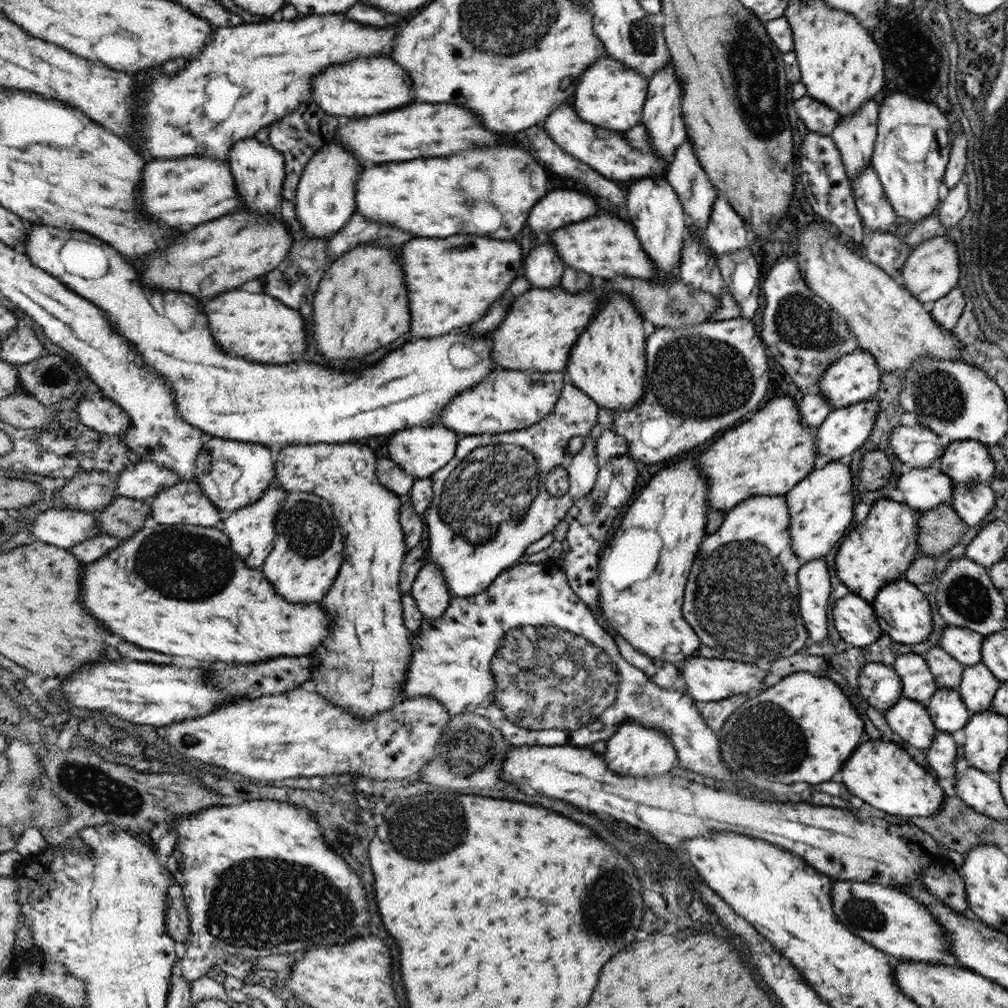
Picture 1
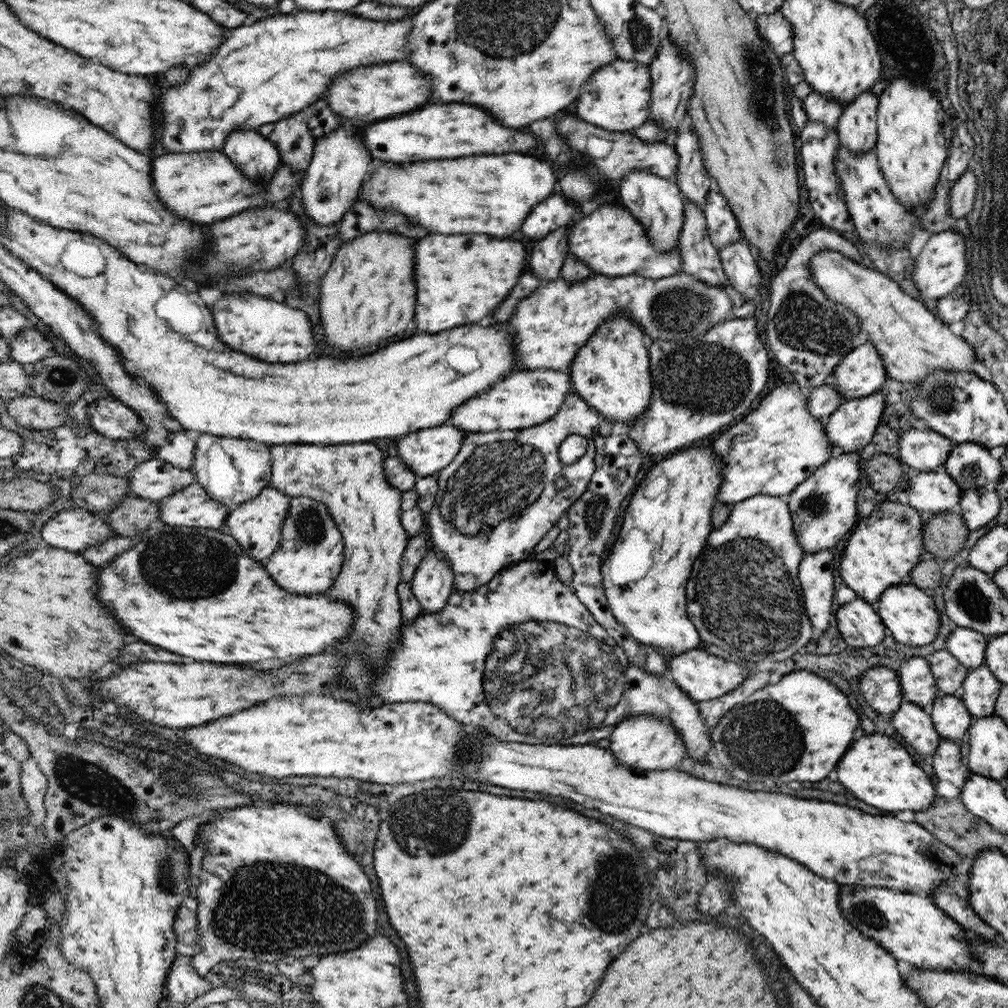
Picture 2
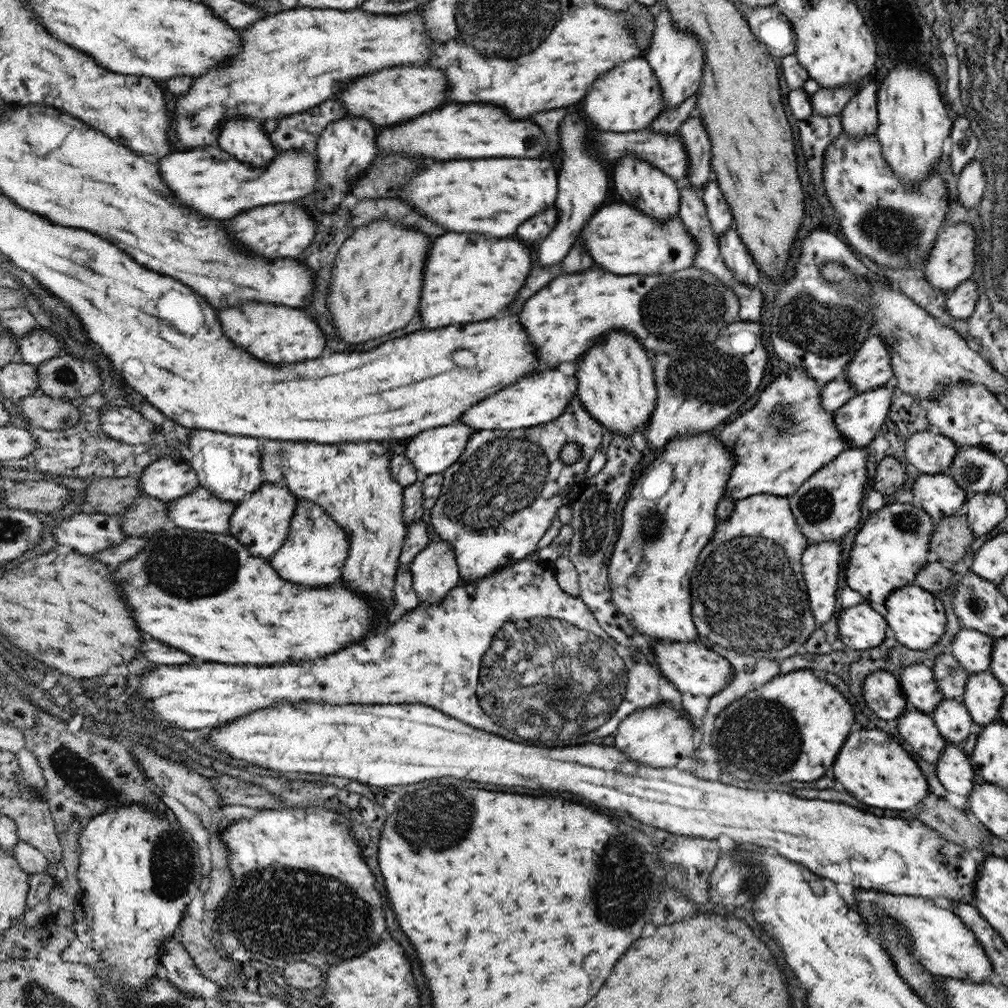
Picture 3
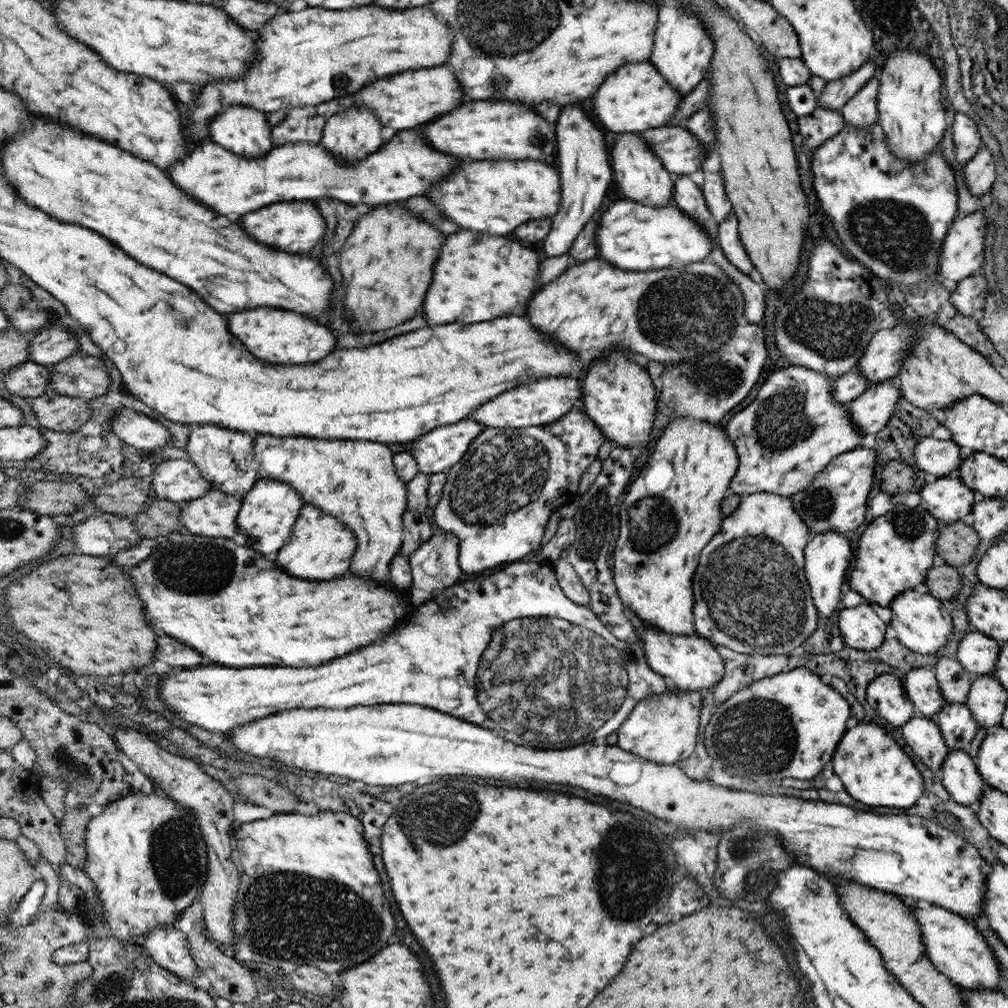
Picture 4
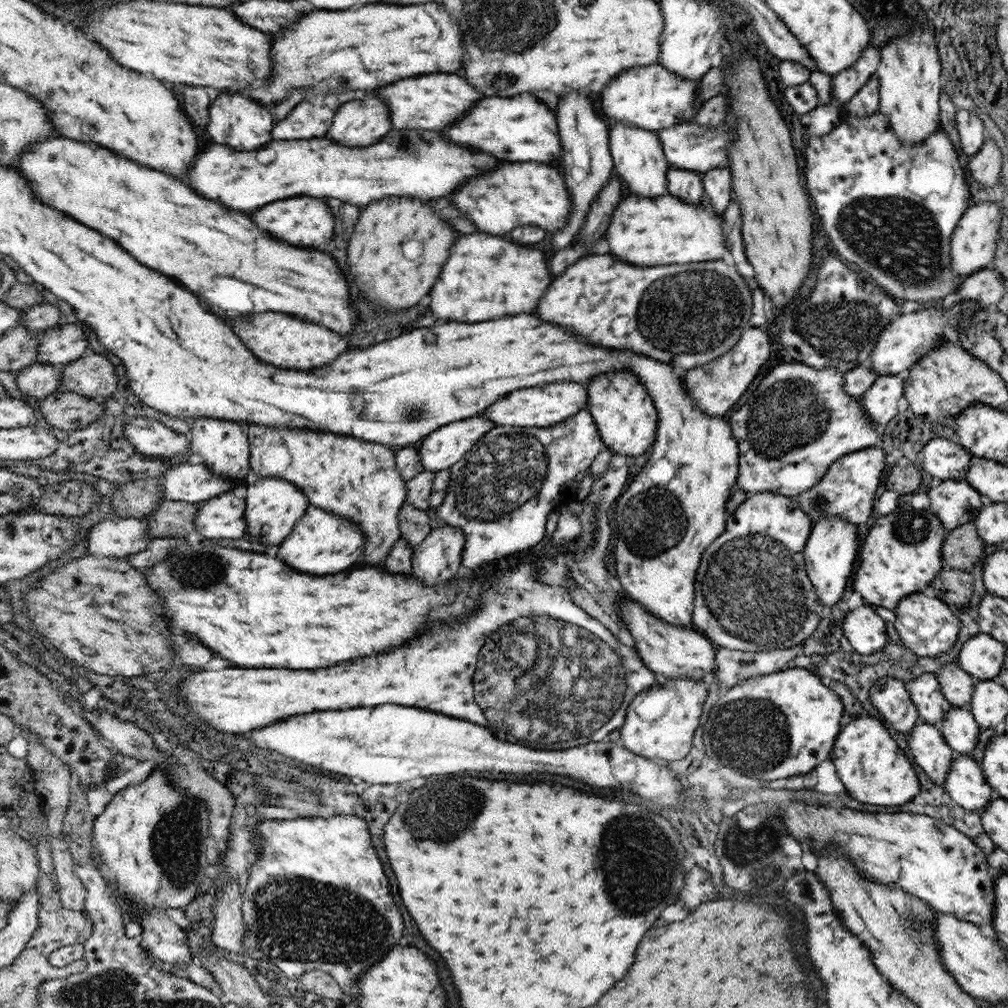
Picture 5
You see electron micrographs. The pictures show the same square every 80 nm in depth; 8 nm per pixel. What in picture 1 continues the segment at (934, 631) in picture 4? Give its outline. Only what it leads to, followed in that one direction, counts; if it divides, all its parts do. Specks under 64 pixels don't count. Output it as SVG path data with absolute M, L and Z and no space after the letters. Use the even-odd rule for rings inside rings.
M902 578L881 588L877 598L871 602L877 620L881 622L884 632L893 639L894 643L920 644L932 634L932 610L926 599L926 593L927 589L916 588L910 581Z

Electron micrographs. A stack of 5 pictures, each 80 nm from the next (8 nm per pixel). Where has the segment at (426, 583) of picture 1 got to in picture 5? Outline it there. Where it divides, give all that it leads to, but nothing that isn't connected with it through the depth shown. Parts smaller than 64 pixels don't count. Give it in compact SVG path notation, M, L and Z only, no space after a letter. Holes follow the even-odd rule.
M442 525L413 548L412 574L426 584L438 584L456 578L463 571L464 531Z

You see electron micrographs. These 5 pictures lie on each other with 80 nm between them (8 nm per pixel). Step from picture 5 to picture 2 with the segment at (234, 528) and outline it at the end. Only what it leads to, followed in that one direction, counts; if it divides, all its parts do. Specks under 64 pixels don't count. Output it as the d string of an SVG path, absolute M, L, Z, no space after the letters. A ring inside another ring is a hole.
M196 482L159 501L160 523L224 530L230 508L209 496Z

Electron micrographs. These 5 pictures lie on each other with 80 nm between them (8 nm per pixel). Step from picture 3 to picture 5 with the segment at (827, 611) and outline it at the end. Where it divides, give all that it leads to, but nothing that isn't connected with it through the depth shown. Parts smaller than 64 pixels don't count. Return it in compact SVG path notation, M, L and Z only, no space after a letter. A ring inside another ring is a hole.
M824 516L821 522L812 523L810 544L806 544L805 563L808 565L809 579L818 596L826 608L832 608L844 594L846 578L852 572L856 552L858 552L858 527L857 524L839 519L837 516Z

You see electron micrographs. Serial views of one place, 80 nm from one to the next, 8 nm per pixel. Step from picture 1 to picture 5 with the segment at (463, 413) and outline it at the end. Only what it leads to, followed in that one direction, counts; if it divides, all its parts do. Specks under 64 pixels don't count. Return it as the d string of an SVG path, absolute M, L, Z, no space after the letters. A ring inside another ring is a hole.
M562 381L560 384L521 388L518 392L510 392L510 396L504 396L498 404L492 404L482 416L494 421L495 426L546 428L587 409L588 400L589 391L585 384L576 384L576 381Z

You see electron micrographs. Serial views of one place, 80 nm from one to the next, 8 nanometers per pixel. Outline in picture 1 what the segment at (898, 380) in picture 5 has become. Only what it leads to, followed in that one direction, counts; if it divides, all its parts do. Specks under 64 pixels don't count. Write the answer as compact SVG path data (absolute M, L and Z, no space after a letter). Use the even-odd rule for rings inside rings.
M874 398L865 403L831 411L825 423L816 428L815 443L818 454L816 467L822 467L830 461L844 460L844 458L847 460L853 452L856 452L868 440L879 409L878 399Z

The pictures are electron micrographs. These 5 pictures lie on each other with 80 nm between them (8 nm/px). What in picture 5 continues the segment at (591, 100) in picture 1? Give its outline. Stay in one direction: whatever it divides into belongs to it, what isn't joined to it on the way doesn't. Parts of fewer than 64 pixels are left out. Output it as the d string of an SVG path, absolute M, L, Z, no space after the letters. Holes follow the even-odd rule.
M660 64L629 68L622 71L620 75L617 75L606 85L606 88L602 89L600 104L602 104L603 115L606 115L611 123L628 123L651 131L675 127L684 122L692 122L700 107L702 107L697 102L699 81L683 79Z

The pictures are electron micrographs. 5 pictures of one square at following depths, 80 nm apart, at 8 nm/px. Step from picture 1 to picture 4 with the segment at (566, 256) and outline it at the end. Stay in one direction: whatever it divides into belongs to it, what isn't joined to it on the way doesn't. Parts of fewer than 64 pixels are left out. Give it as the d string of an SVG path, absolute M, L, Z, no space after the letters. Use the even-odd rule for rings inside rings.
M622 199L613 202L599 222L596 244L600 256L610 264L627 271L646 272L661 268L684 268L686 265L709 260L713 240L698 219L676 204L655 207L640 201Z

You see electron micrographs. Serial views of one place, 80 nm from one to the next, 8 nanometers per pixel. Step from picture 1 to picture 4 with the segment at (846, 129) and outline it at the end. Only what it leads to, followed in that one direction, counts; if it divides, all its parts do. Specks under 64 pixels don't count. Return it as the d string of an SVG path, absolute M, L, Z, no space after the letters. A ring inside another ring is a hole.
M874 76L841 108L846 125L864 128L878 122L878 89L879 79Z

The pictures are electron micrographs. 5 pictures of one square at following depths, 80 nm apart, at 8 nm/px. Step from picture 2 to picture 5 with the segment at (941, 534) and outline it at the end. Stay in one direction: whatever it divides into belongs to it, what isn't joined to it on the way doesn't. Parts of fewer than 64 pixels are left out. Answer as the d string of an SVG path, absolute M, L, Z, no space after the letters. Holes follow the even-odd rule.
M966 523L948 532L942 556L950 568L970 572L982 560L984 546L976 525Z

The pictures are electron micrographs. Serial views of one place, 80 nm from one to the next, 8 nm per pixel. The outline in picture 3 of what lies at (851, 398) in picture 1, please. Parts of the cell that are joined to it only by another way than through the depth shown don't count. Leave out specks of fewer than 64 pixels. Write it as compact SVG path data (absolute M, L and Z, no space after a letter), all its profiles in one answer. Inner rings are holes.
M880 335L867 339L841 376L856 393L876 390L893 383L890 345Z

